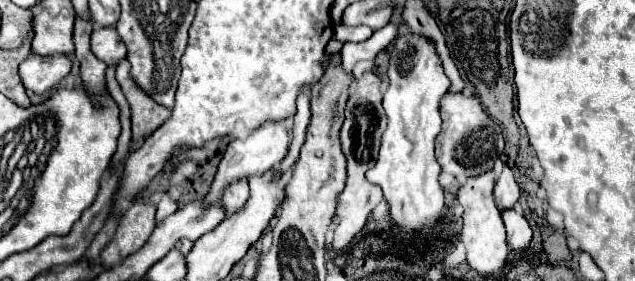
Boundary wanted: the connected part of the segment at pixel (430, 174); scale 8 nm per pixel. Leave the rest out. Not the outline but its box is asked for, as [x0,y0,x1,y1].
[367,33,449,237]

